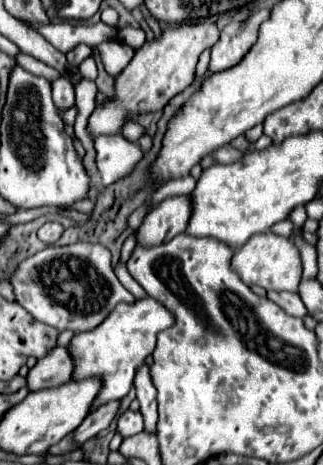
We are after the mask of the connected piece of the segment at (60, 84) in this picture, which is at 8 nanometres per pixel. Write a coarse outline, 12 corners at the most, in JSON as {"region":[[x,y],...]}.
{"region":[[65,78],[53,80],[59,114],[75,106],[75,90]]}

